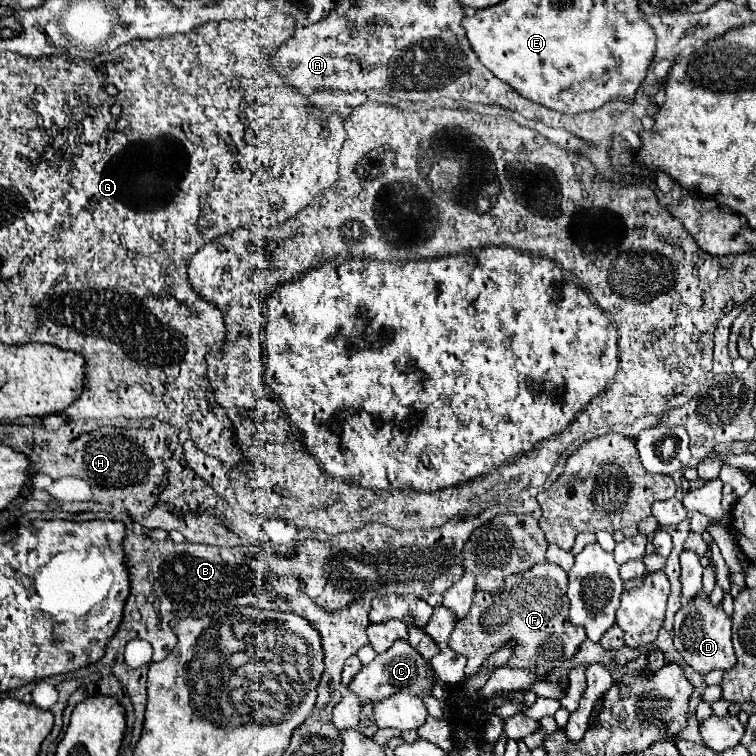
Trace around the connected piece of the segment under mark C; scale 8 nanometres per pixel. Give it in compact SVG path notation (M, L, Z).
M394 642L392 648L388 648L388 652L378 654L368 666L364 666L360 670L360 674L354 676L350 690L362 698L364 702L380 702L392 694L404 692L404 694L412 694L412 696L430 696L432 694L432 686L434 686L434 678L424 678L424 674L428 674L430 664L424 662L424 658L420 658L420 654L416 654L416 650L412 650L412 646L408 646L408 642Z

